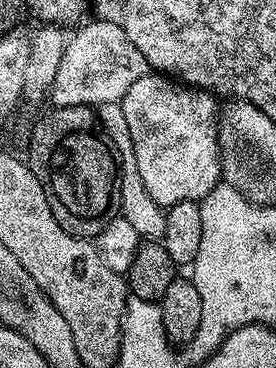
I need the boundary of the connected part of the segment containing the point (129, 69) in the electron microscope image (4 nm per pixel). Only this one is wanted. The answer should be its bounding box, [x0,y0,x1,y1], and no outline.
[48,21,148,106]

